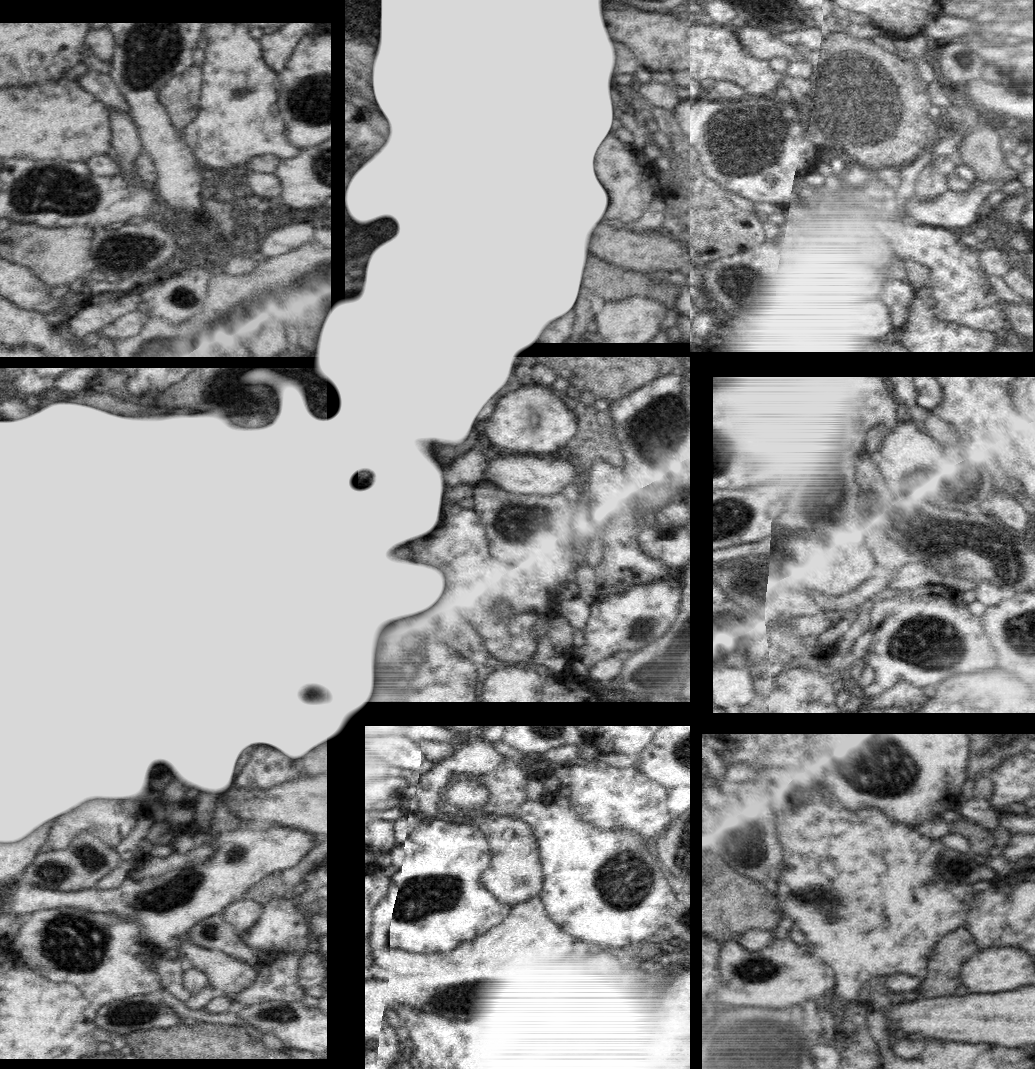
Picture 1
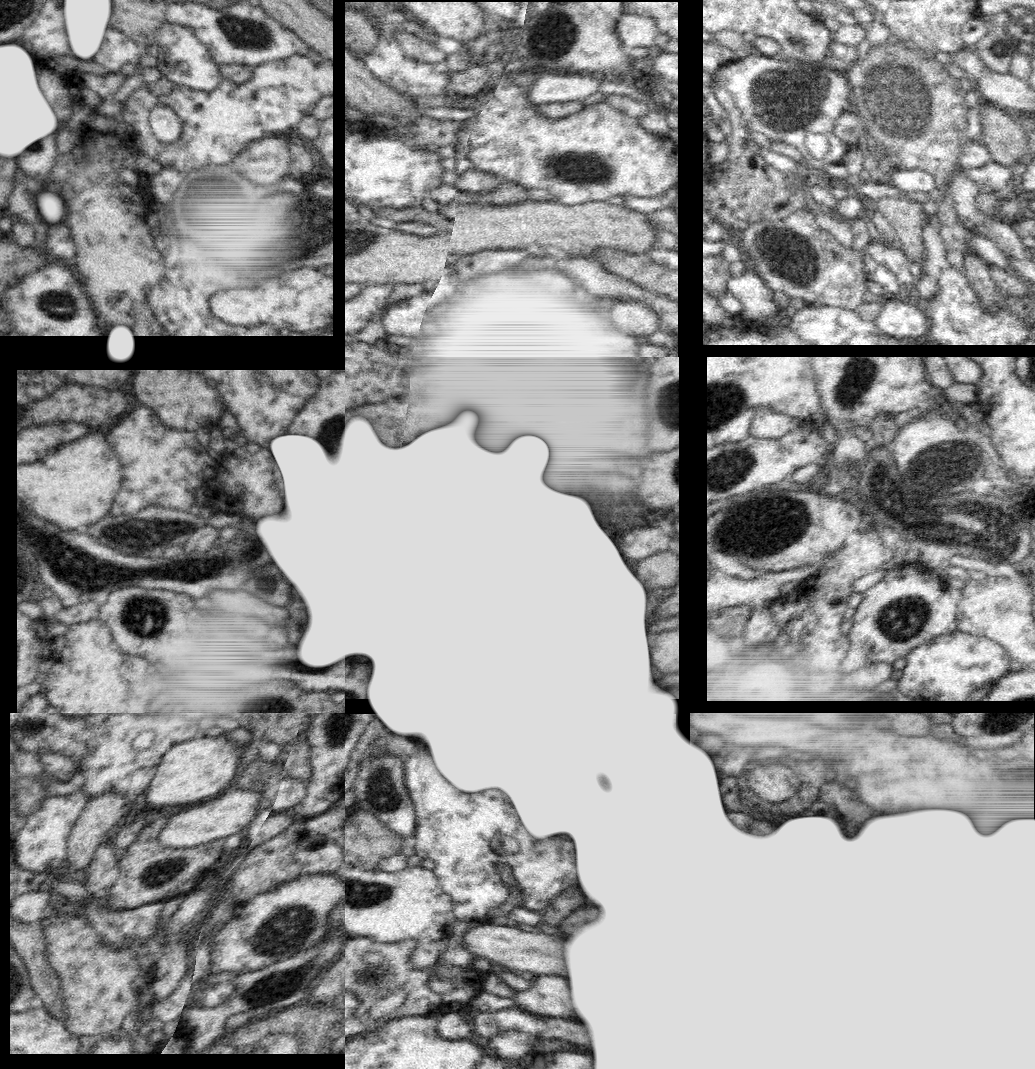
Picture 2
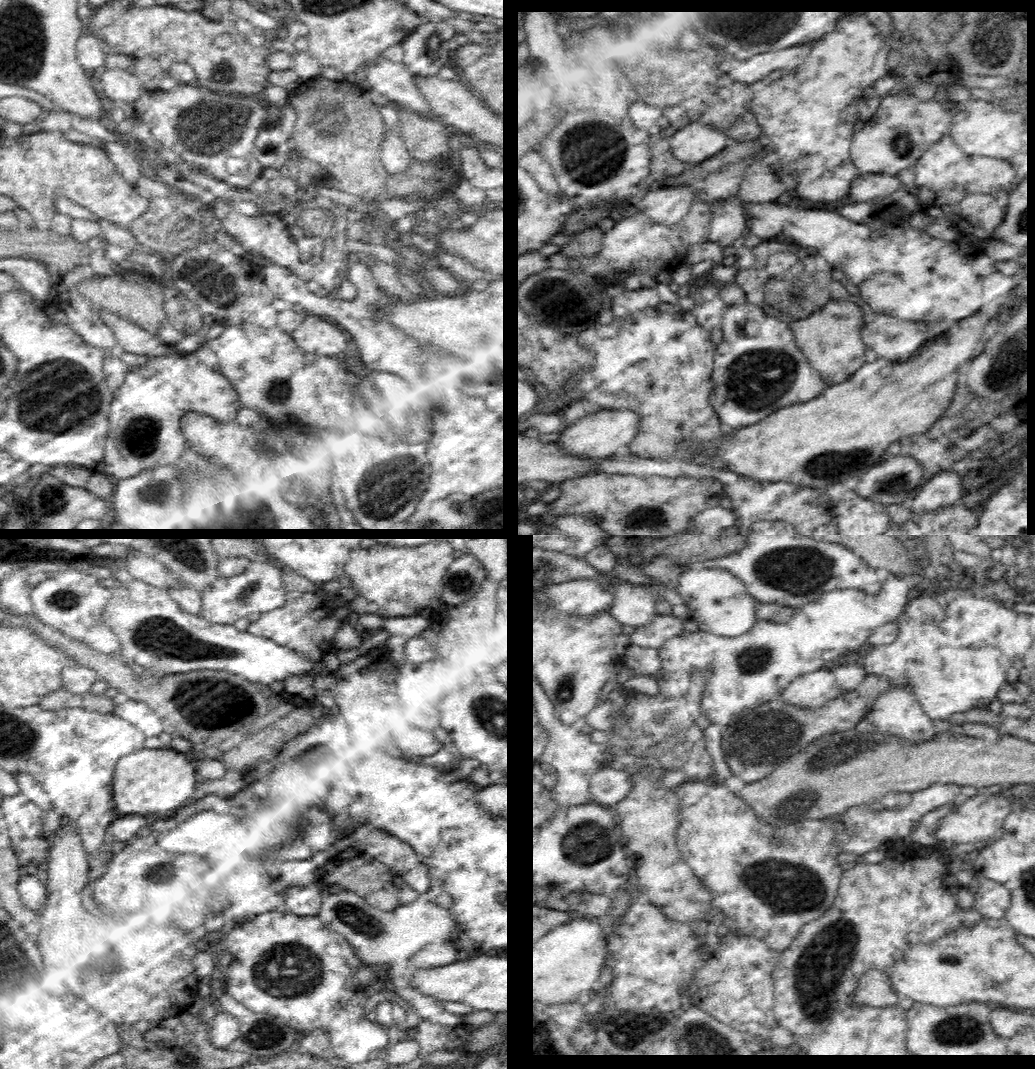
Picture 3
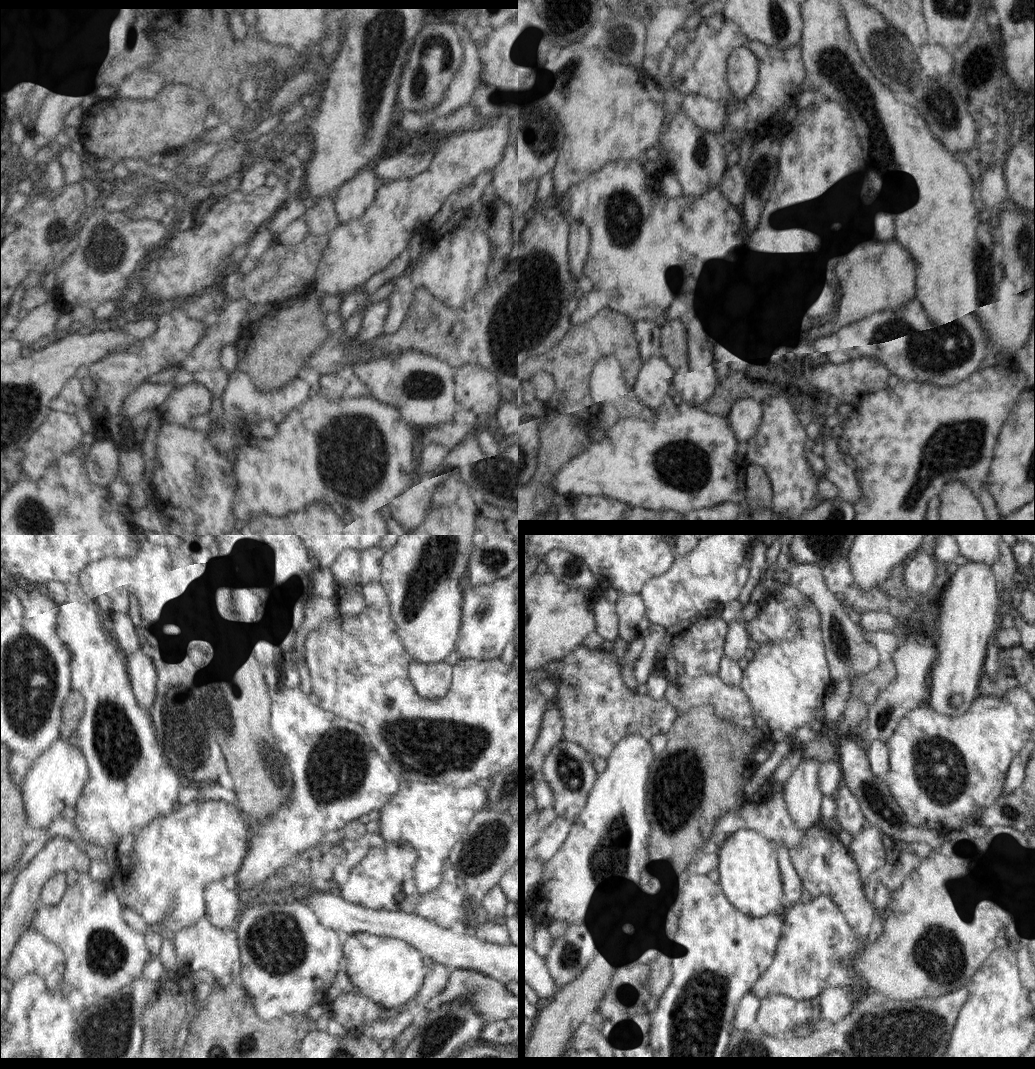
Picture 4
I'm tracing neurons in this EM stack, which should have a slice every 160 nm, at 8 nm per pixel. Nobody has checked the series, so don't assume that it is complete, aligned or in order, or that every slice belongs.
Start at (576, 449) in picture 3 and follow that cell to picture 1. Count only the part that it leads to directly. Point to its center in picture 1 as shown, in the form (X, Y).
(994, 971)

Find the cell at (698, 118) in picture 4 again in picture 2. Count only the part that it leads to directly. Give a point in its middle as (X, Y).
(944, 671)

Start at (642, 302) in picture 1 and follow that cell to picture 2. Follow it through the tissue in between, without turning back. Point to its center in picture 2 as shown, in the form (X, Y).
(628, 315)

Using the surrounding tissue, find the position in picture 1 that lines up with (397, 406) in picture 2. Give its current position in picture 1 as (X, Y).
(52, 95)

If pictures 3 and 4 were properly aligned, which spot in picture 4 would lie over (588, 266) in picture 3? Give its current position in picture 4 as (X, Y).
(789, 487)

